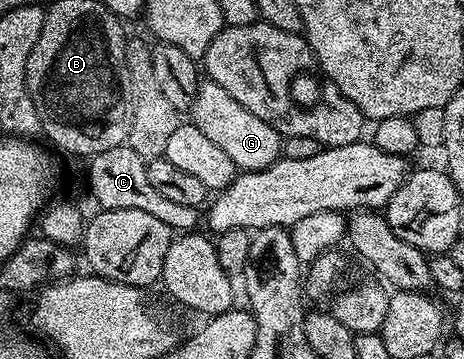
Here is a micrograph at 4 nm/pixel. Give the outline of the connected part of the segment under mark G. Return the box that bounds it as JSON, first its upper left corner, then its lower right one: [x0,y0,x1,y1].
[190,80,282,171]

